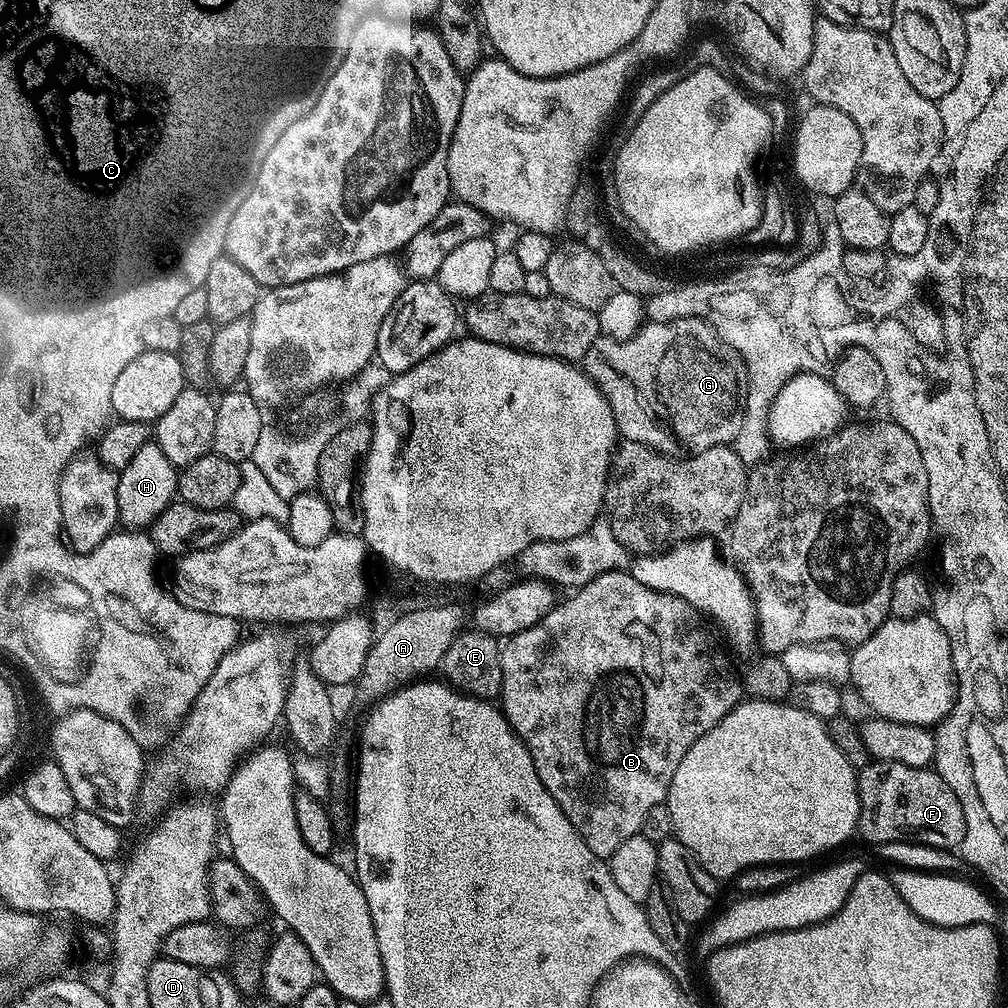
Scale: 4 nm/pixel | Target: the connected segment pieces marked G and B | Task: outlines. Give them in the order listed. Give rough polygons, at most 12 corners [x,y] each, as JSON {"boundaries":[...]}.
{"boundaries":[[[697,316],[600,335],[582,371],[663,456],[731,445],[748,367]],[[611,572],[500,645],[499,707],[605,858],[742,699]]]}

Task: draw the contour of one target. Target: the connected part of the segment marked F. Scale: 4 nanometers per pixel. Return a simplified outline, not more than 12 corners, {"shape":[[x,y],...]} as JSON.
{"shape":[[931,767],[859,769],[858,836],[959,849],[958,794]]}

